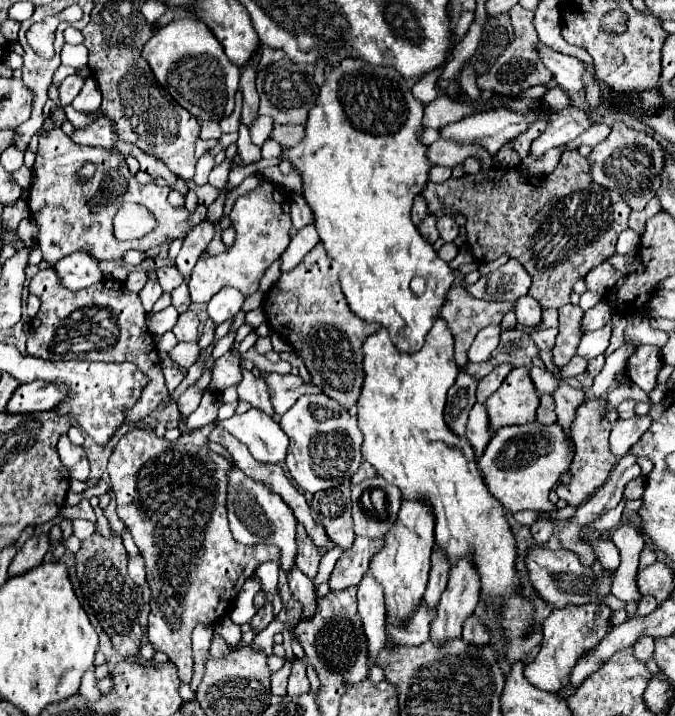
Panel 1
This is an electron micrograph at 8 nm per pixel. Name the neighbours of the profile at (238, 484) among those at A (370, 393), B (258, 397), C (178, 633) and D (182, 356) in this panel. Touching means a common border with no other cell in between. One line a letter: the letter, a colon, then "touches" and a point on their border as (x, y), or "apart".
A: apart
B: apart
C: touches (228, 522)
D: apart

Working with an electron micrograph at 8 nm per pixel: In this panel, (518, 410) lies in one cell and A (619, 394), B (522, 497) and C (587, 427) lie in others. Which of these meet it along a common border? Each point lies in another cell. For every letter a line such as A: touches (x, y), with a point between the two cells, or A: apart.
A: apart
B: touches (515, 424)
C: apart

